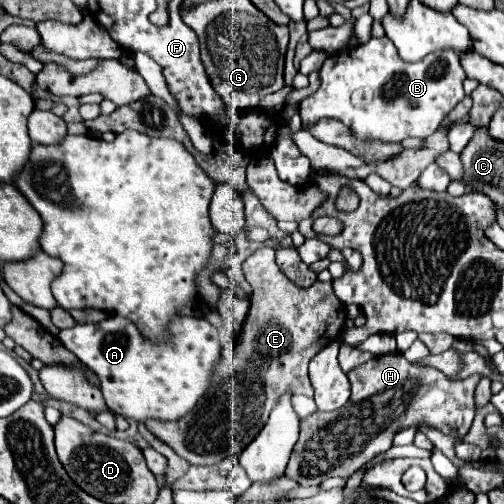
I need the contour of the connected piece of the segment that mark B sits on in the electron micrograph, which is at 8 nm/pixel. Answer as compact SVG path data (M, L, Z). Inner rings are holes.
M388 37L370 39L366 45L348 47L348 51L330 55L320 69L320 89L306 97L300 103L302 127L312 129L320 119L336 119L348 125L358 141L384 141L384 143L402 143L408 137L430 137L444 117L458 105L466 93L462 89L462 81L466 73L460 65L460 55L454 51L430 53L418 63L406 63L396 53L396 47Z

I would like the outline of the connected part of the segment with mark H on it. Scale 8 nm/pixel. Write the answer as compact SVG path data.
M386 353L348 373L352 381L352 397L338 411L316 411L300 423L300 437L294 445L286 477L298 481L302 487L318 485L330 477L348 477L360 469L374 455L390 449L398 431L420 427L422 423L454 437L464 437L474 419L474 387L478 375L454 379L448 383L450 401L430 401L430 369L420 375L420 391L414 407L414 365L402 353Z

